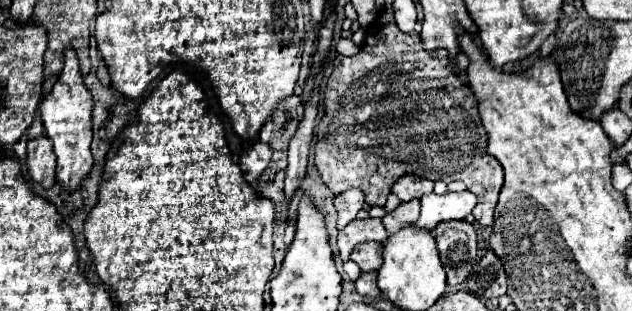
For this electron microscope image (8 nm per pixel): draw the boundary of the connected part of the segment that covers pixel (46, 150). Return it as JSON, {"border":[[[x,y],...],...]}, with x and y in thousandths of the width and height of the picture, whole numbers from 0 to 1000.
{"border":[[[60,437],[44,457],[41,476],[41,534],[47,553],[47,572],[63,592],[66,605],[82,605],[89,572],[89,521],[82,463],[73,437]]]}

